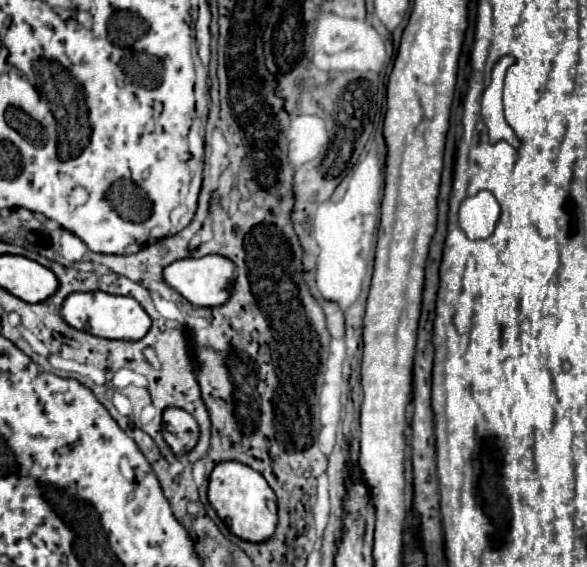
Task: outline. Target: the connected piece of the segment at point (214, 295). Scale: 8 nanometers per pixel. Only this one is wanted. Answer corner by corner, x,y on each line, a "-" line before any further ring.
217,254
203,256
203,258
185,258
165,268
163,280
195,306
223,306
229,300
229,294
233,290
235,266
233,266
233,260

